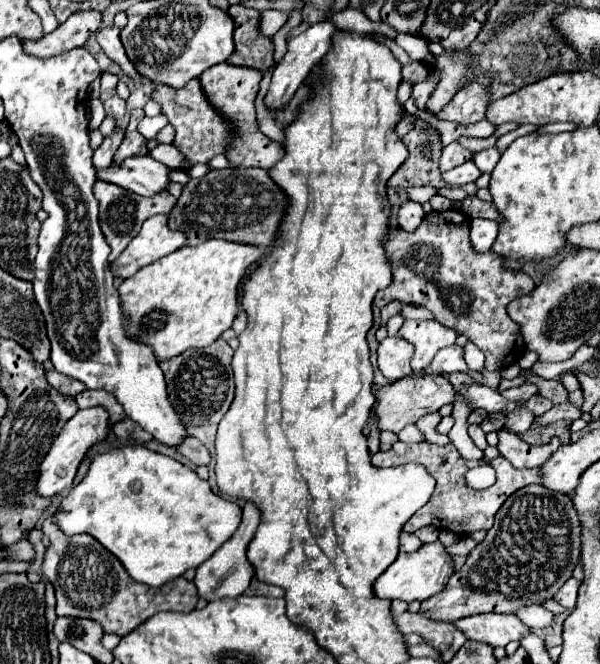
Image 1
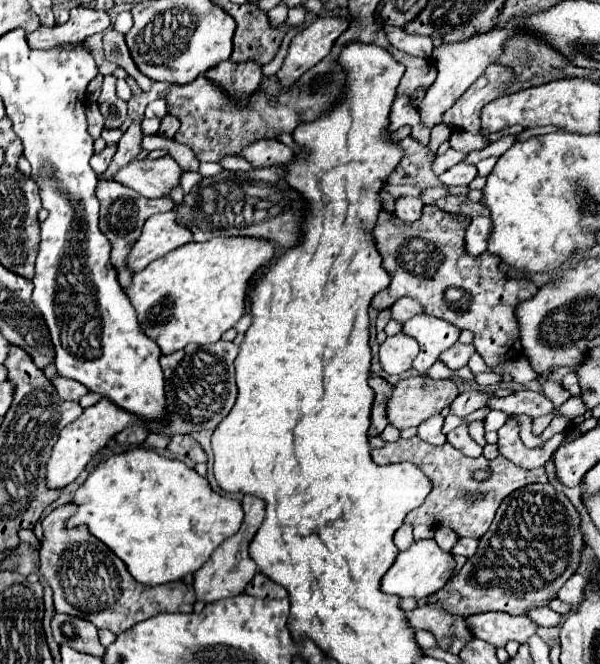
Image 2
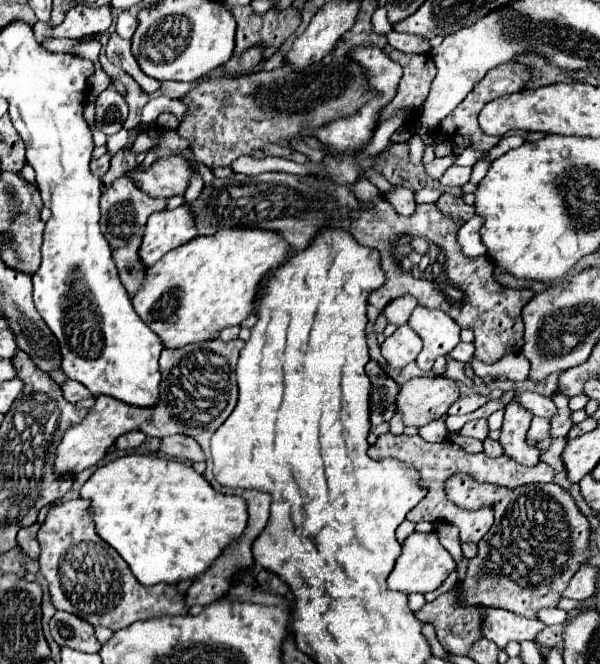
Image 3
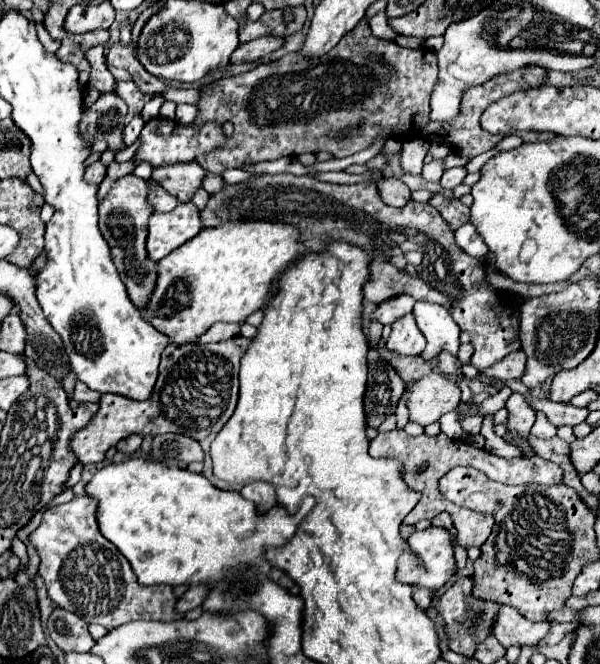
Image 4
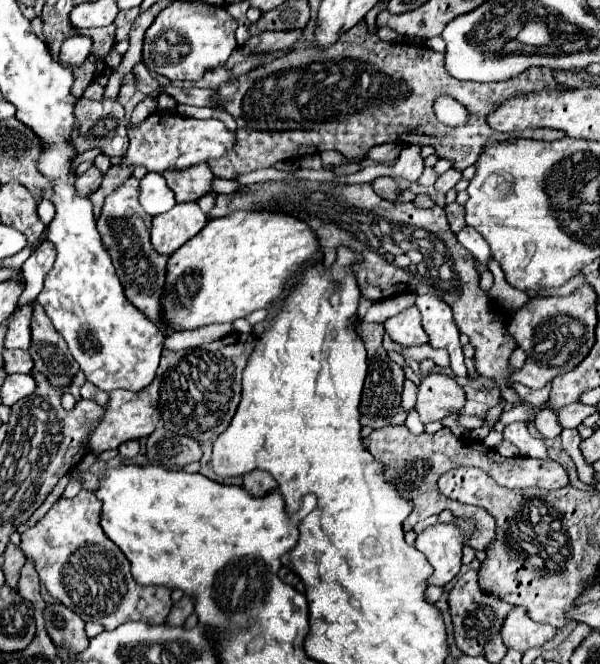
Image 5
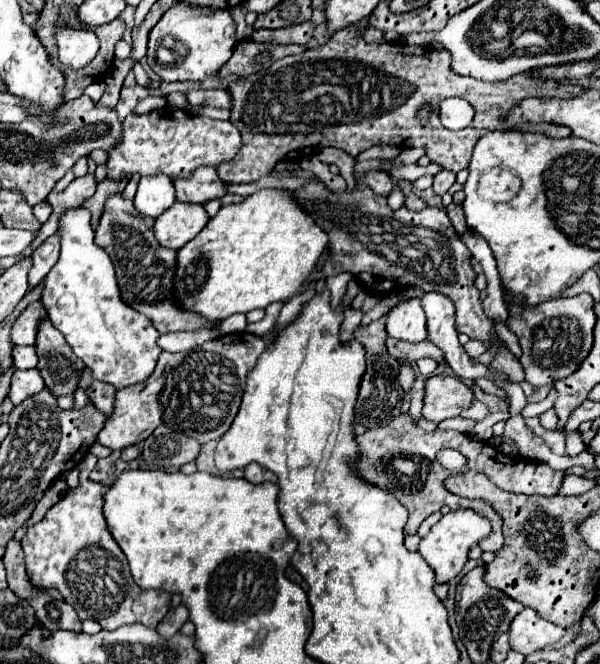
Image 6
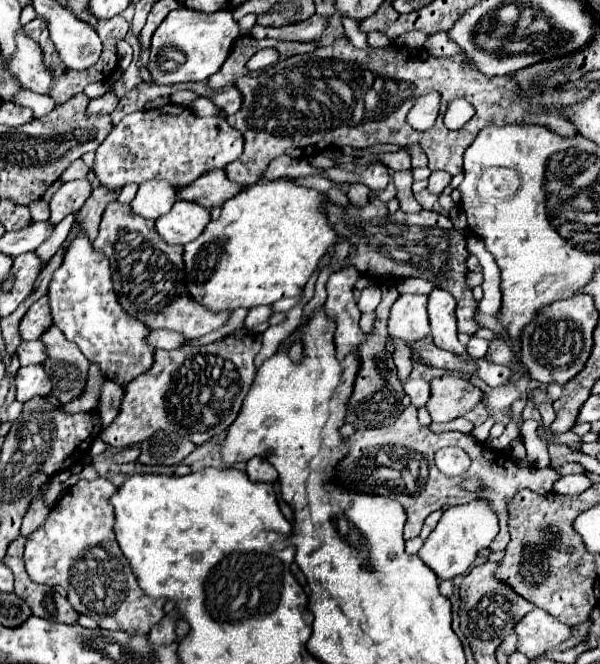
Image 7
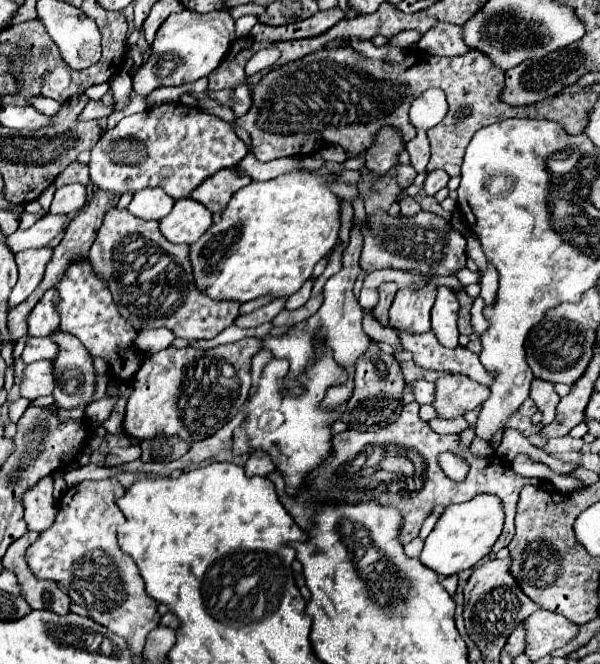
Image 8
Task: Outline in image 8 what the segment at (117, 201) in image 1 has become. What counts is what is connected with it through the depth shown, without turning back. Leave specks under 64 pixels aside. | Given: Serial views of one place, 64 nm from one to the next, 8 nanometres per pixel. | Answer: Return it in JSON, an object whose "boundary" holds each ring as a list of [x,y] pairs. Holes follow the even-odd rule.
{"boundary":[[[110,208],[88,256],[96,272],[108,280],[120,314],[138,330],[168,328],[180,338],[200,340],[218,336],[238,316],[238,302],[212,302],[192,286],[188,246],[168,242],[160,234],[158,222],[146,222],[128,210]]]}

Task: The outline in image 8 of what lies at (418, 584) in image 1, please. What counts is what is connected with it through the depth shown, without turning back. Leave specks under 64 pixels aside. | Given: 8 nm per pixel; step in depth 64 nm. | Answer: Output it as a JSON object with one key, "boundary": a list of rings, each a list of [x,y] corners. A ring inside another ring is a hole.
{"boundary":[[[478,494],[476,498],[464,504],[452,504],[444,510],[434,530],[428,534],[420,552],[420,562],[440,576],[460,574],[462,570],[472,568],[480,558],[484,558],[492,550],[496,538],[502,532],[502,522],[504,512],[500,500],[492,494]]]}

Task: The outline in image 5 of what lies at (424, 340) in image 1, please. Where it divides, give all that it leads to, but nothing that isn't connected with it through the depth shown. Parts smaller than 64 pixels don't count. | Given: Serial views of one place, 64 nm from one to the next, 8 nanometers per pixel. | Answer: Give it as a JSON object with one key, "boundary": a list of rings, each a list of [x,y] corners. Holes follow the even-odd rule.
{"boundary":[[[418,296],[416,306],[422,316],[422,328],[428,334],[428,344],[432,348],[446,348],[450,352],[450,364],[452,372],[456,376],[468,376],[468,370],[464,366],[462,346],[458,340],[458,328],[452,320],[452,310],[446,306],[446,302],[440,302],[438,298]]]}

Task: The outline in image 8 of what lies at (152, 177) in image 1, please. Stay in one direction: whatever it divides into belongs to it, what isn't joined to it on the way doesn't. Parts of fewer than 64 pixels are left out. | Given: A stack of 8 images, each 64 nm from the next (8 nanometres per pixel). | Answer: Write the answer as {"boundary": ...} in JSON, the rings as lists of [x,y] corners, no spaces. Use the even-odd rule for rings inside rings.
{"boundary":[[[232,168],[218,170],[210,178],[206,178],[196,190],[192,190],[190,198],[204,204],[210,212],[222,212],[230,198],[244,186],[250,184],[248,176],[238,176]]]}

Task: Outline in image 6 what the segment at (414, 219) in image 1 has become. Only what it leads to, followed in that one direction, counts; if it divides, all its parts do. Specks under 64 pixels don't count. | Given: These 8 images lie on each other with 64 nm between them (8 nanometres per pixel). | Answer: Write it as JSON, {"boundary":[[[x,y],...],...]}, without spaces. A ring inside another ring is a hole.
{"boundary":[[[370,170],[364,173],[360,178],[356,180],[357,182],[364,182],[380,196],[388,196],[394,188],[394,182],[392,178],[386,174],[386,172],[380,172],[380,170]]]}

